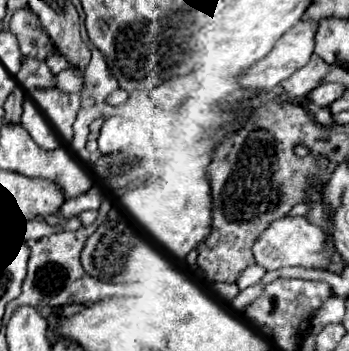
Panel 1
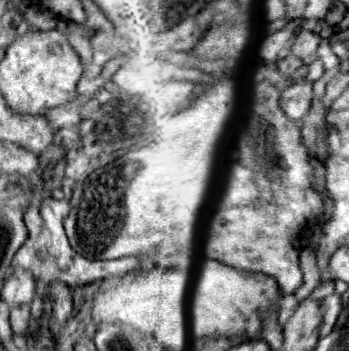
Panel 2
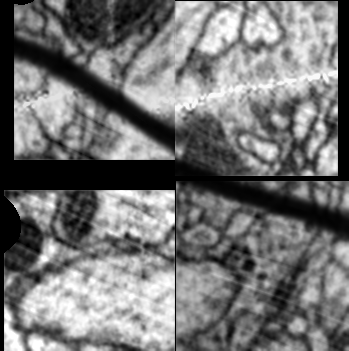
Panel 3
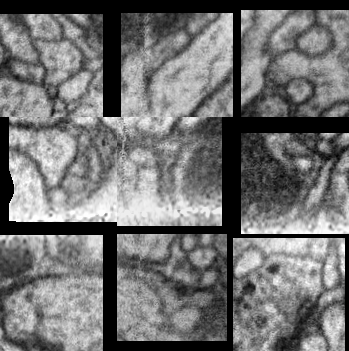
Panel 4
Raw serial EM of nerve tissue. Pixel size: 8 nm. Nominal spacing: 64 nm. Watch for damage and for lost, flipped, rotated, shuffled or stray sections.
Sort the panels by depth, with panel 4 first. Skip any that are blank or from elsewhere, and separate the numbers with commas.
4, 3, 1, 2

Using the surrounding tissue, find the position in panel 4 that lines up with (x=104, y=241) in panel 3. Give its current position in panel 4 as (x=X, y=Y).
(x=94, y=264)

